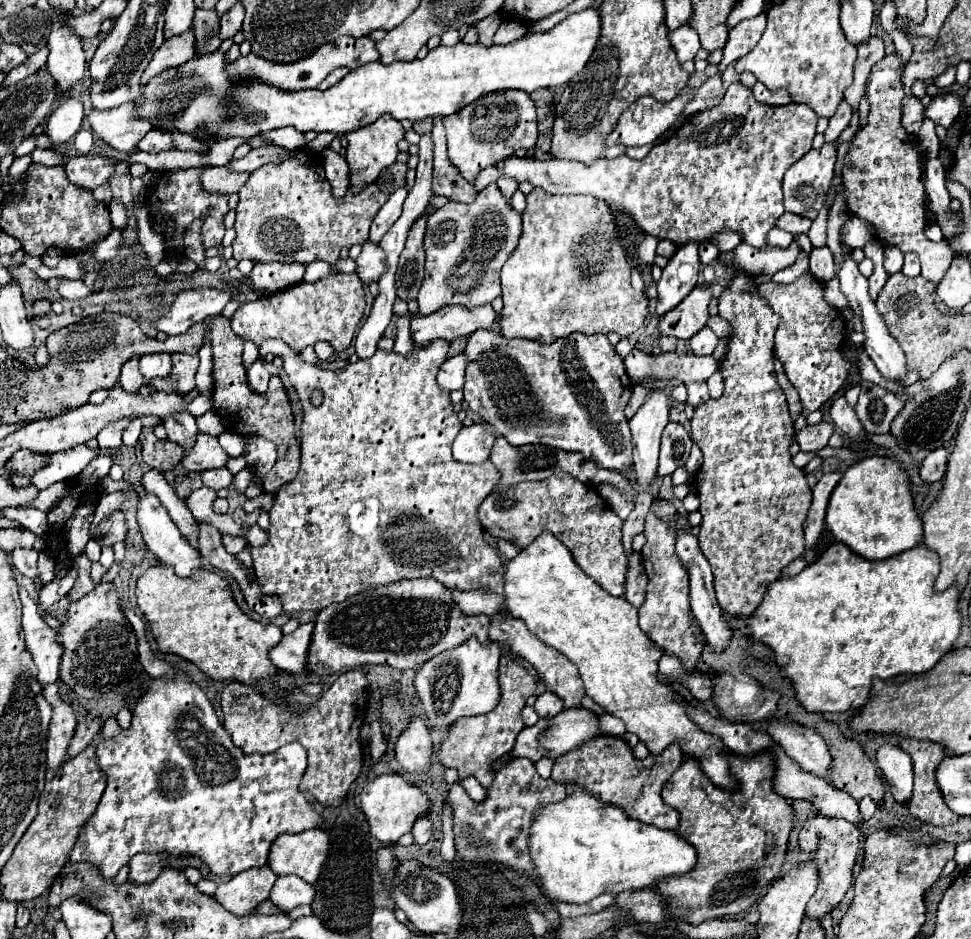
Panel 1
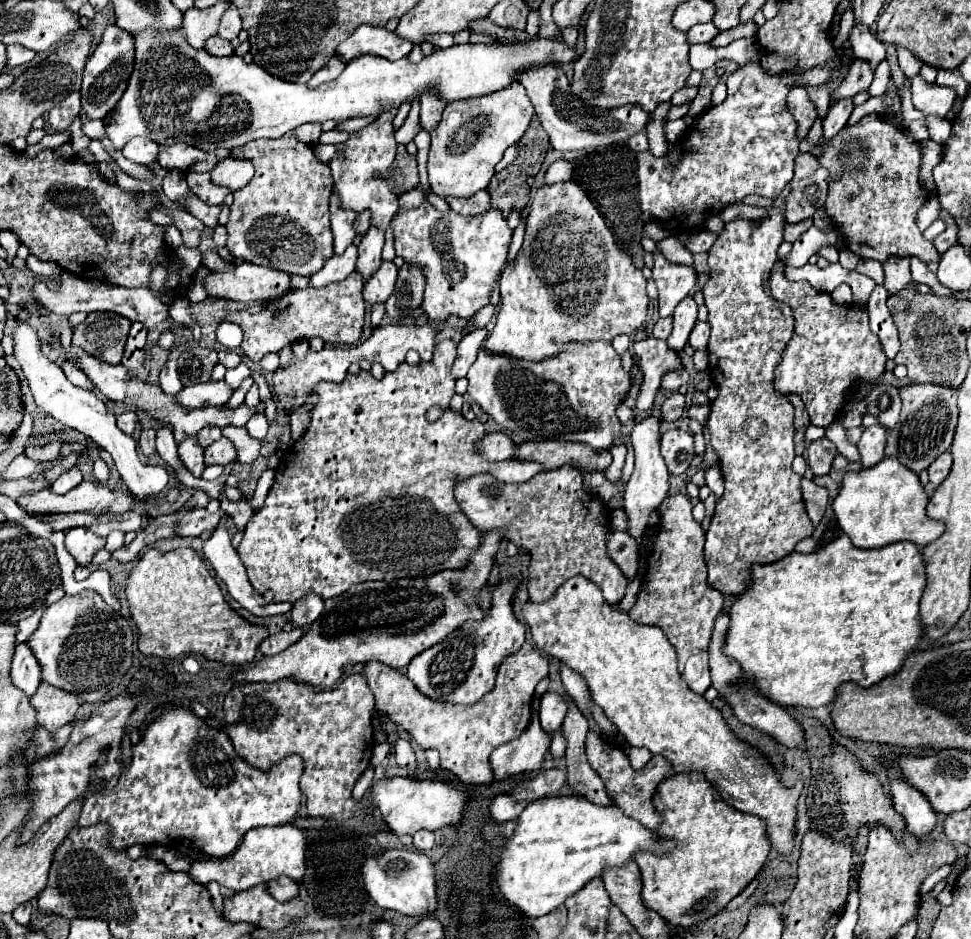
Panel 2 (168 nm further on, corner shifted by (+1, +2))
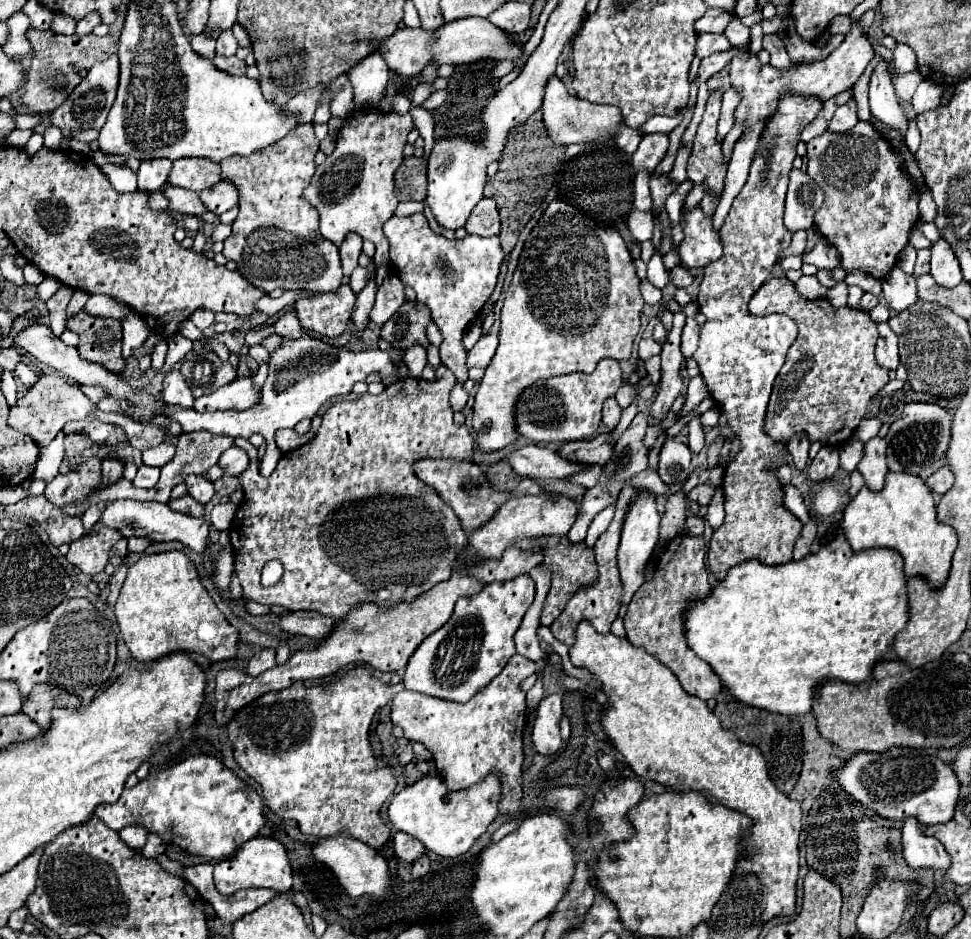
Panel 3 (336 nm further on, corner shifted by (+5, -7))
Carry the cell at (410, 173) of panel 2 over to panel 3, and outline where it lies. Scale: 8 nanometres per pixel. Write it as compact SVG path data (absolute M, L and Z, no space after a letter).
M408 157L394 175L394 195L398 201L426 199L426 165L418 157Z

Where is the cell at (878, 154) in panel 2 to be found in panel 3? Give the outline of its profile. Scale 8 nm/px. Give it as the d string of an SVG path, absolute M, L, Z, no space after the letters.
M822 133L808 143L808 175L822 187L824 203L816 213L816 227L840 253L840 265L846 271L858 269L876 279L884 279L896 265L900 251L908 245L910 229L920 219L920 193L906 177L902 163L892 145L882 139L870 143L852 143L852 135L846 133Z

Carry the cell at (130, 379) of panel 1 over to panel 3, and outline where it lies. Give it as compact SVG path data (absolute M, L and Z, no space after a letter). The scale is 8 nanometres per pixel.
M128 315L126 319L122 319L122 335L124 335L124 339L122 339L122 343L124 343L124 347L122 347L122 357L124 357L124 359L130 359L132 353L134 353L138 347L144 345L148 333L150 333L150 327L146 325L146 321L144 321L142 317L138 317L138 315Z

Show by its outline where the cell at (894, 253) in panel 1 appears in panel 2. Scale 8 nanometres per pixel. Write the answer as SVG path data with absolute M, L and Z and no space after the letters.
M898 256L888 258L888 260L884 262L884 274L886 274L884 288L886 288L890 294L896 294L896 292L904 290L904 288L912 282L908 258L898 258Z

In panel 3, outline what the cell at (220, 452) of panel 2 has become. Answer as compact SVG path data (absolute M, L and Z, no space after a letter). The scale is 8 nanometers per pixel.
M230 447L228 451L224 451L220 455L218 465L222 467L222 471L226 475L234 475L236 477L248 467L248 455L242 449L238 449L238 447Z

